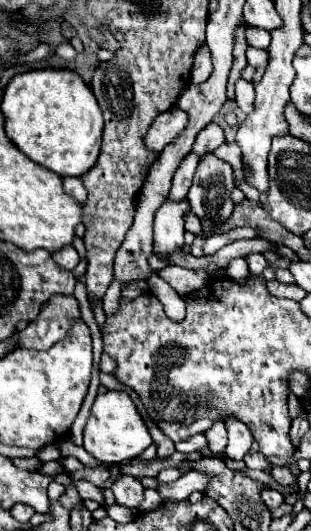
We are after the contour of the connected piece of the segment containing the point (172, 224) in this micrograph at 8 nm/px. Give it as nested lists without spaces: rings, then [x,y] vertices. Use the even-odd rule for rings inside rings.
[[[166,198],[164,206],[156,210],[154,222],[154,248],[160,252],[160,258],[168,262],[168,254],[180,250],[184,244],[184,216],[190,212],[186,200],[174,202]]]

